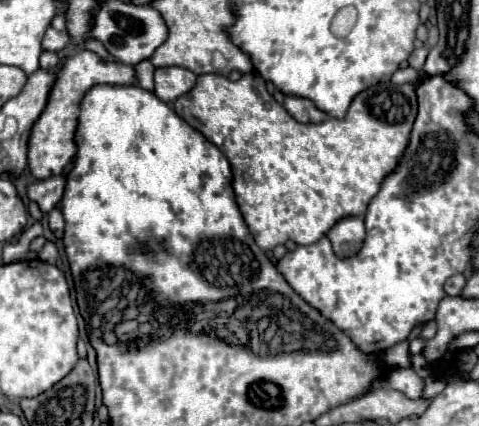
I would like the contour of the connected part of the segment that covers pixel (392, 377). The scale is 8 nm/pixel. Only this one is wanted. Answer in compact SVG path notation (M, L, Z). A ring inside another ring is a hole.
M411 367L395 369L387 377L389 385L401 393L405 393L409 399L419 399L425 391L425 379L419 377Z

